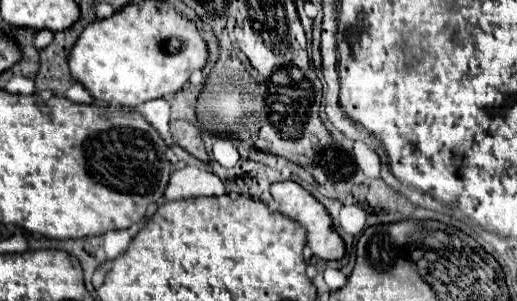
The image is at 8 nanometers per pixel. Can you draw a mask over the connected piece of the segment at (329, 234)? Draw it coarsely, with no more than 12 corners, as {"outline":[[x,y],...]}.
{"outline":[[291,180],[273,184],[283,216],[307,230],[313,256],[341,260],[331,216]]}

